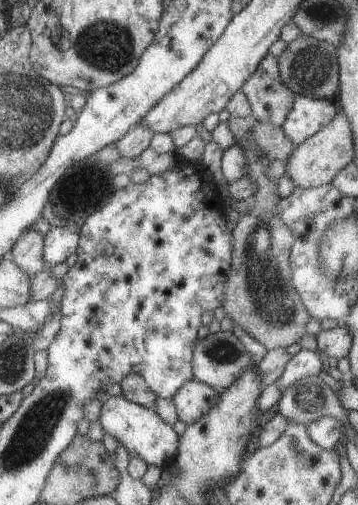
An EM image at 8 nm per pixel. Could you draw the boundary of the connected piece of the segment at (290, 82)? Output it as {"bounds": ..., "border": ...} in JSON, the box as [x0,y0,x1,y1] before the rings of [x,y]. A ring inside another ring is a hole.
{"bounds":[276,34,339,100],"border":[[[301,34],[293,41],[286,43],[285,49],[276,58],[281,81],[294,94],[326,100],[336,99],[339,75],[337,51],[334,45]]]}

